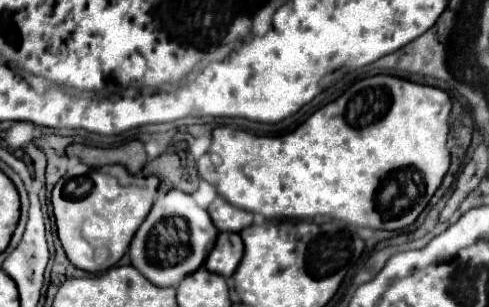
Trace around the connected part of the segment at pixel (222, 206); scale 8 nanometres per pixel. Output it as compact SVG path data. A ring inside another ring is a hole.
M216 197L208 207L210 219L218 231L242 231L244 227L252 225L252 213L232 207L222 197Z

